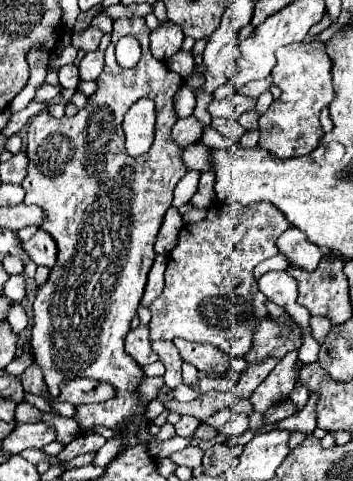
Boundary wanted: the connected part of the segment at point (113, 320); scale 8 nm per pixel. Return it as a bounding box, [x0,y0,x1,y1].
[22,17,186,435]

